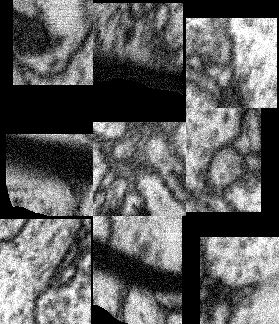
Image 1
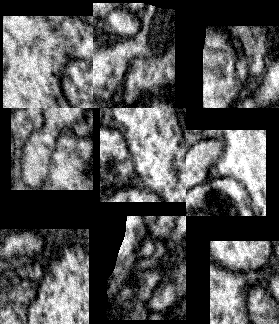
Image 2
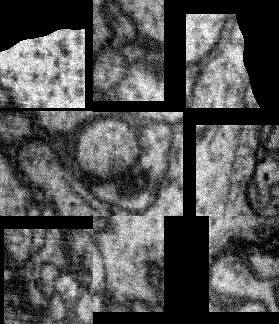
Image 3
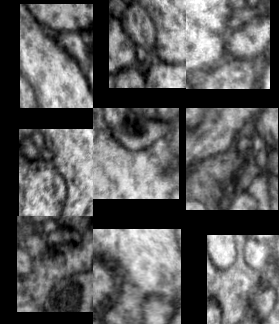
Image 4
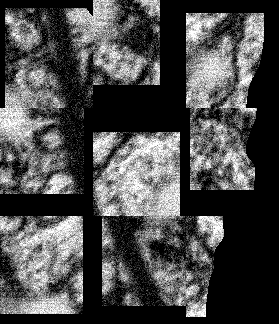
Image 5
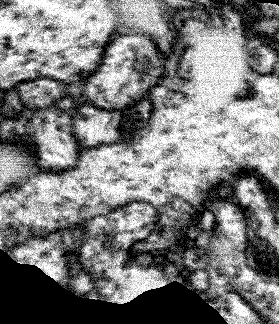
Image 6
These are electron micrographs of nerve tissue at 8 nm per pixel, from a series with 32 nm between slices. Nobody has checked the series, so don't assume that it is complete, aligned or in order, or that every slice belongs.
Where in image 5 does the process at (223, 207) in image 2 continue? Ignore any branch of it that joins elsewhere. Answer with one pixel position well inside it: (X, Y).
(100, 137)

